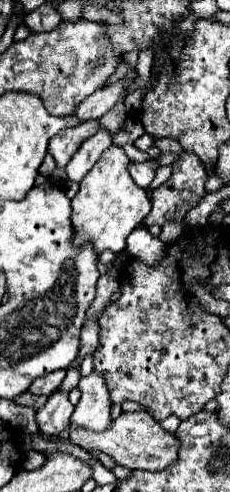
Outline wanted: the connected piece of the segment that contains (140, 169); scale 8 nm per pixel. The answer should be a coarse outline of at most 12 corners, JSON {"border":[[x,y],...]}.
{"border":[[157,160],[131,164],[137,186],[147,190],[161,164]]}

